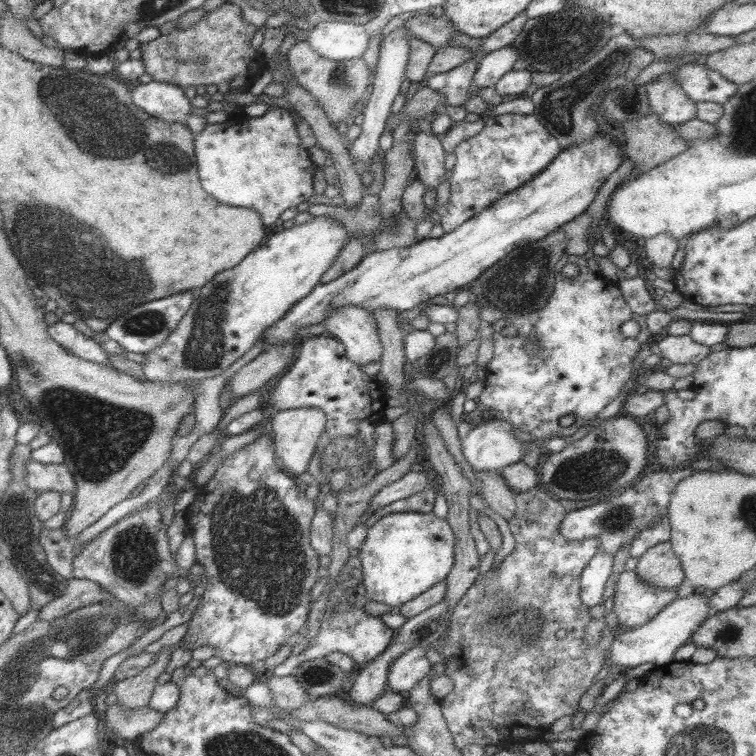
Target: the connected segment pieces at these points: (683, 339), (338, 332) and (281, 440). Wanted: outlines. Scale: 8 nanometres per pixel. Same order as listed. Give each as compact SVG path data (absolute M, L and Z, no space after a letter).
M688 334L667 335L657 343L657 346L662 356L675 364L696 365L710 352L708 346L697 344Z
M340 306L326 316L326 330L344 348L344 356L355 364L380 363L383 352L374 316L356 306Z
M313 407L280 410L271 416L269 423L273 432L274 451L284 470L295 477L306 471L308 462L316 450L317 439L325 429L325 421L325 413Z

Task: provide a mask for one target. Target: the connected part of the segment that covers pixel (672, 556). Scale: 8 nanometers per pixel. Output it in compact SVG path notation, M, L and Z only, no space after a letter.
M669 541L651 546L638 557L634 571L644 583L647 583L647 586L658 589L677 589L683 582L683 567Z

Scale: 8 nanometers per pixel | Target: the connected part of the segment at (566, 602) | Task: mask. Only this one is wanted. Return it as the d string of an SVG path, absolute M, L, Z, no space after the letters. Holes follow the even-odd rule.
M535 486L525 492L514 493L516 511L509 518L508 527L514 538L514 547L510 554L507 554L499 564L495 564L485 574L475 577L472 586L465 590L465 594L457 600L457 604L453 606L453 612L447 621L449 624L449 632L445 642L437 641L431 644L430 648L437 651L443 659L444 668L441 673L452 680L453 688L442 699L439 700L442 717L446 721L447 729L453 738L455 748L461 750L463 746L468 744L480 744L481 746L495 745L501 740L520 740L522 743L527 741L536 741L542 738L544 733L550 731L550 727L554 721L561 716L572 716L577 711L577 702L579 698L589 690L592 685L593 678L601 670L607 657L609 657L609 648L613 641L616 631L604 629L599 634L599 642L593 646L589 646L583 642L583 629L587 629L591 617L587 614L587 607L580 602L579 597L579 575L587 561L599 550L600 546L596 538L581 539L576 541L568 541L558 532L558 526L565 516L565 508L559 503L559 499L549 492L543 486ZM538 498L543 502L540 513L529 513L526 509L526 500Z

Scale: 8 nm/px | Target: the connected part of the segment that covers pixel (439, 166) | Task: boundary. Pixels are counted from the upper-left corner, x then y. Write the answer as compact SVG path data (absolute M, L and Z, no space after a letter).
M414 130L411 142L413 174L425 189L437 189L439 183L447 179L443 161L445 154L440 144L440 136L429 136Z

